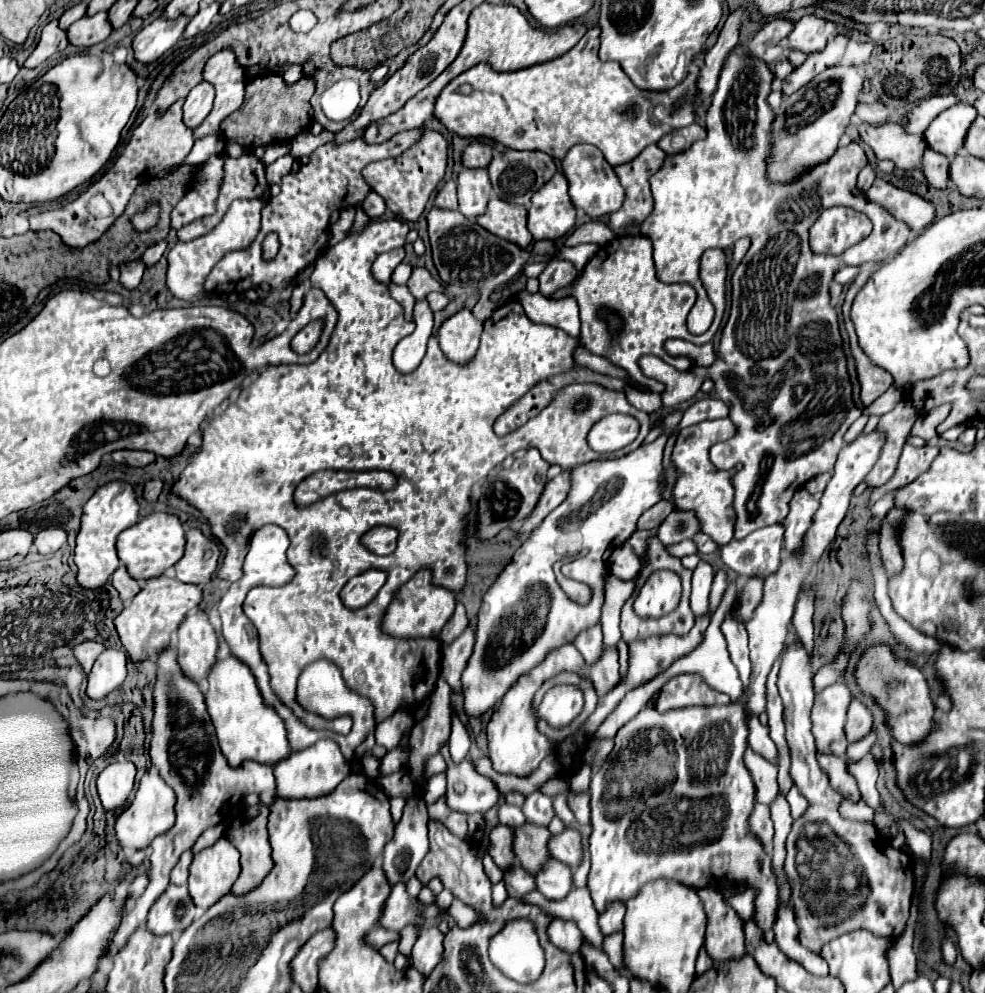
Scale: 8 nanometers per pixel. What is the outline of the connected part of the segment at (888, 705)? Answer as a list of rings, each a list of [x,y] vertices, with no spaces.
[[[873,643],[867,645],[861,651],[861,657],[855,665],[855,685],[861,689],[861,693],[869,699],[873,699],[883,711],[885,711],[885,725],[893,739],[901,743],[915,743],[927,729],[933,725],[933,699],[929,695],[929,687],[921,671],[909,663],[907,659],[901,659],[895,655],[893,647],[887,643]]]

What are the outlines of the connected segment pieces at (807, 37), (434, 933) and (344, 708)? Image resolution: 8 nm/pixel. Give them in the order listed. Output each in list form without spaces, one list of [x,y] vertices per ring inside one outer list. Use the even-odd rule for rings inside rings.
[[[813,15],[803,17],[787,37],[789,49],[803,51],[805,55],[817,53],[827,45],[827,39],[835,33],[835,29],[837,29],[835,23],[817,19]]]
[[[423,927],[417,943],[413,945],[411,965],[427,977],[443,957],[443,933],[437,927]]]
[[[325,659],[308,665],[299,677],[297,697],[305,709],[309,709],[309,711],[313,711],[313,713],[328,720],[344,716],[345,713],[351,715],[351,719],[353,719],[353,731],[351,733],[355,733],[355,747],[359,747],[359,745],[363,745],[363,741],[371,739],[371,735],[373,735],[373,729],[375,729],[375,711],[373,709],[375,707],[371,701],[367,703],[367,699],[359,701],[355,697],[355,693],[345,687],[339,668],[334,666],[336,666],[334,663]]]

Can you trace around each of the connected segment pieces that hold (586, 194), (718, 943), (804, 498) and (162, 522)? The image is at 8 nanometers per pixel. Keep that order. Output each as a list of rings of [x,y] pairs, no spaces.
[[[575,145],[563,159],[563,175],[569,181],[569,197],[577,209],[583,209],[591,219],[601,219],[619,209],[625,201],[625,189],[613,173],[613,167],[593,145]]]
[[[699,889],[699,897],[707,913],[707,931],[705,931],[705,951],[713,961],[739,961],[745,955],[743,943],[743,921],[727,909],[723,895],[715,889]]]
[[[805,487],[797,489],[791,503],[789,503],[789,515],[781,523],[785,529],[785,551],[787,555],[793,555],[801,541],[805,531],[811,525],[811,517],[815,515],[815,509],[819,507],[819,499],[813,497]]]
[[[153,513],[141,519],[131,529],[125,529],[117,539],[119,559],[127,567],[127,573],[137,581],[163,577],[163,573],[183,557],[183,551],[185,551],[183,525],[175,515],[167,515],[167,513]]]

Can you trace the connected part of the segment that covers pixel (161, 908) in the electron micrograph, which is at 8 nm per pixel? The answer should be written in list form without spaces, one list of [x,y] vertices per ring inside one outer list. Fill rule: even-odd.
[[[169,885],[149,911],[149,931],[153,935],[171,935],[187,929],[195,919],[195,903],[187,887]]]

